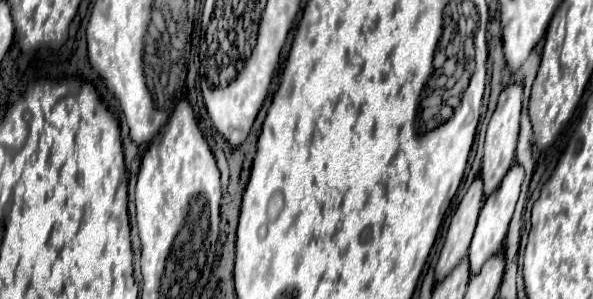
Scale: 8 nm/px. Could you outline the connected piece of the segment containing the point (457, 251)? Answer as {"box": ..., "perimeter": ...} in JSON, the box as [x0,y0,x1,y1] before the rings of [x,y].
{"box":[436,177,484,281],"perimeter":[[[476,177],[472,181],[472,185],[468,187],[466,195],[462,197],[462,201],[450,221],[440,259],[436,263],[436,279],[438,281],[444,279],[468,255],[468,247],[472,241],[472,233],[476,227],[476,219],[478,219],[482,201],[484,201],[482,179]]]}

